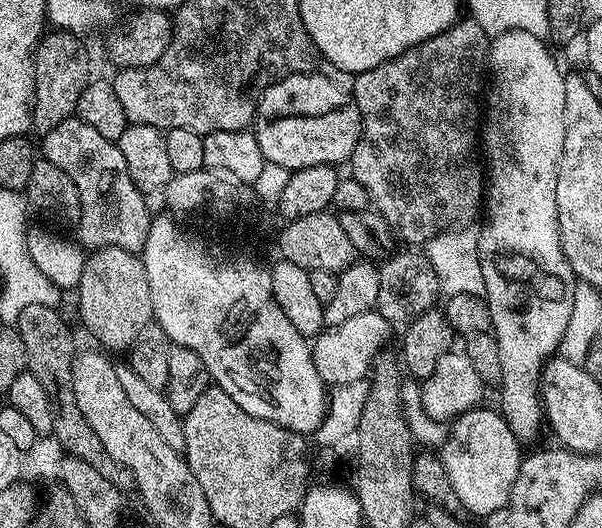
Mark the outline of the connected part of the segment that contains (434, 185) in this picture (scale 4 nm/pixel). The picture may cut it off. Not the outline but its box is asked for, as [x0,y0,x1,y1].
[349,16,489,244]

